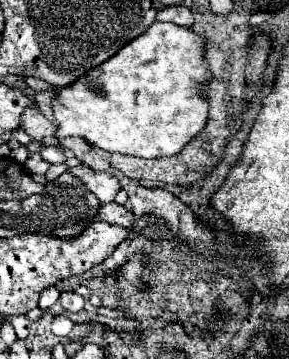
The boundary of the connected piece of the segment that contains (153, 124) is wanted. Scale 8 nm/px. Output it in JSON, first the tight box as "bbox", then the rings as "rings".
{"bbox":[54,22,212,158],"rings":[[[154,22],[110,62],[54,94],[54,118],[60,124],[56,136],[80,136],[106,152],[138,158],[178,154],[208,122],[204,86],[212,74],[204,52],[206,40],[190,28]]]}

